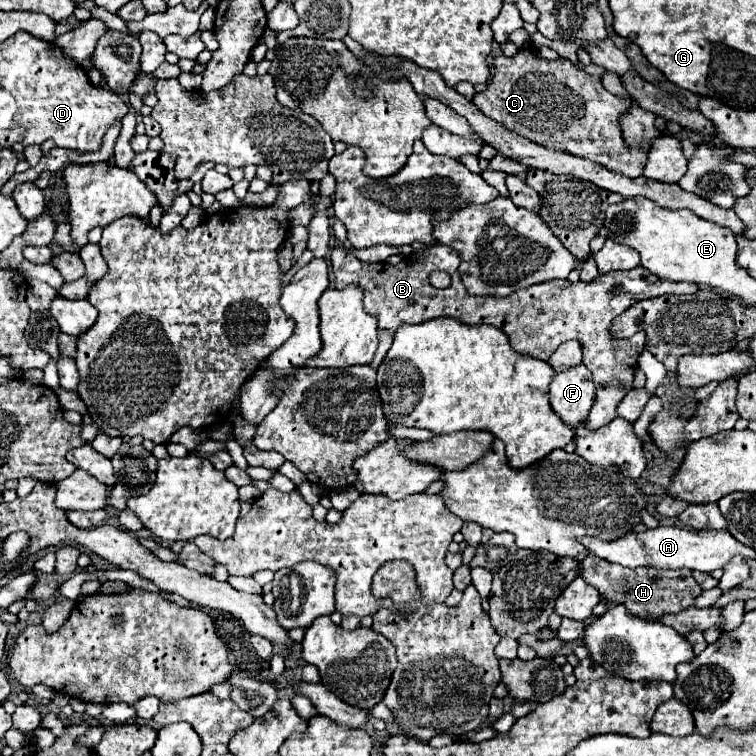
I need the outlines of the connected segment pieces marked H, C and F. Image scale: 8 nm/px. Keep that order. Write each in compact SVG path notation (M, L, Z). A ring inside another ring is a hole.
M585 557L581 561L581 577L599 591L601 599L609 603L621 603L627 607L629 615L647 621L657 621L661 615L667 613L685 611L693 607L693 601L703 593L689 569L675 571L663 571L653 567L629 569L621 565L609 565L609 561L601 561L599 557Z
M531 45L519 49L519 53L513 57L499 55L493 59L493 77L487 89L477 93L473 103L479 111L501 123L505 129L511 129L537 145L545 145L547 149L561 149L577 157L591 159L595 163L601 163L609 171L617 171L625 177L641 177L643 173L649 147L629 147L623 141L623 133L619 127L619 117L631 105L631 99L609 93L603 87L599 75L589 75L583 69L577 69L569 59L559 57L555 61L549 61L535 57L535 49Z
M575 365L565 371L557 371L549 385L549 397L551 407L567 425L573 427L577 421L585 419L595 401L589 369L585 365Z

